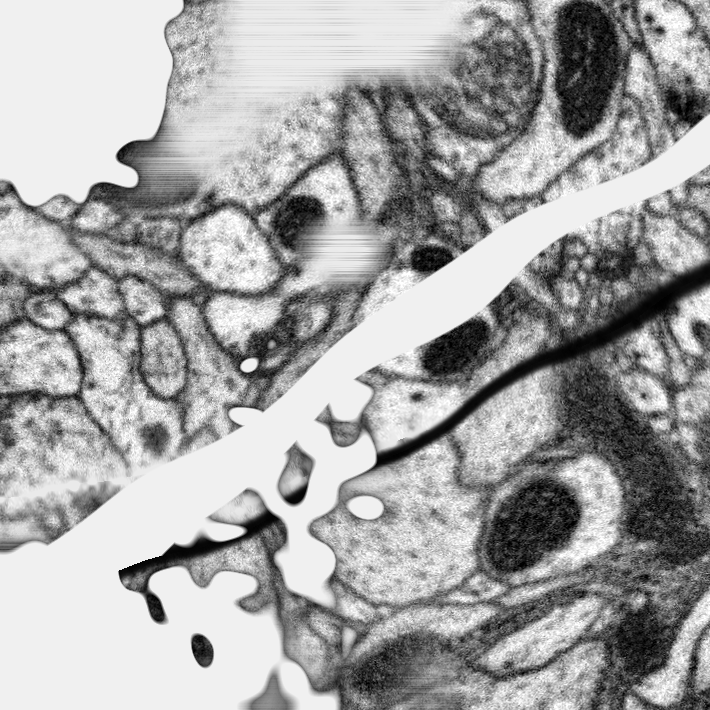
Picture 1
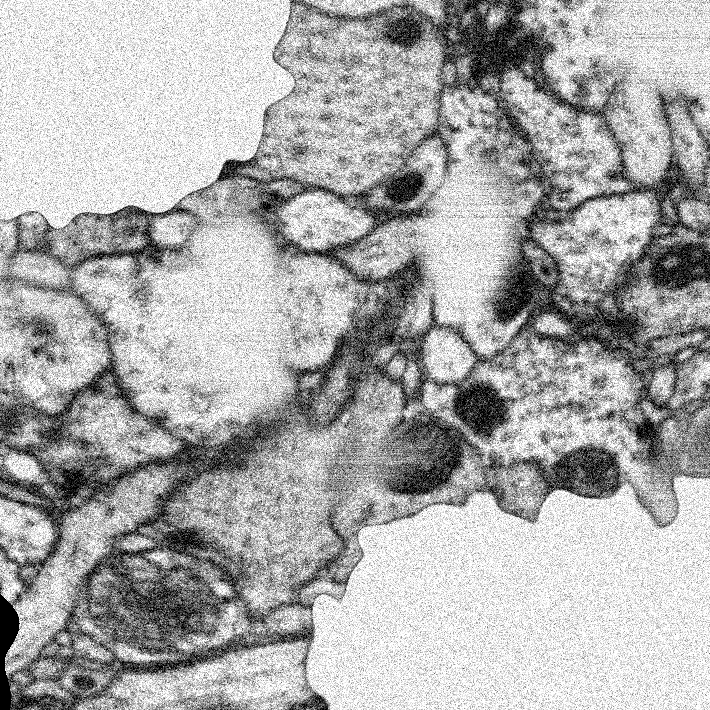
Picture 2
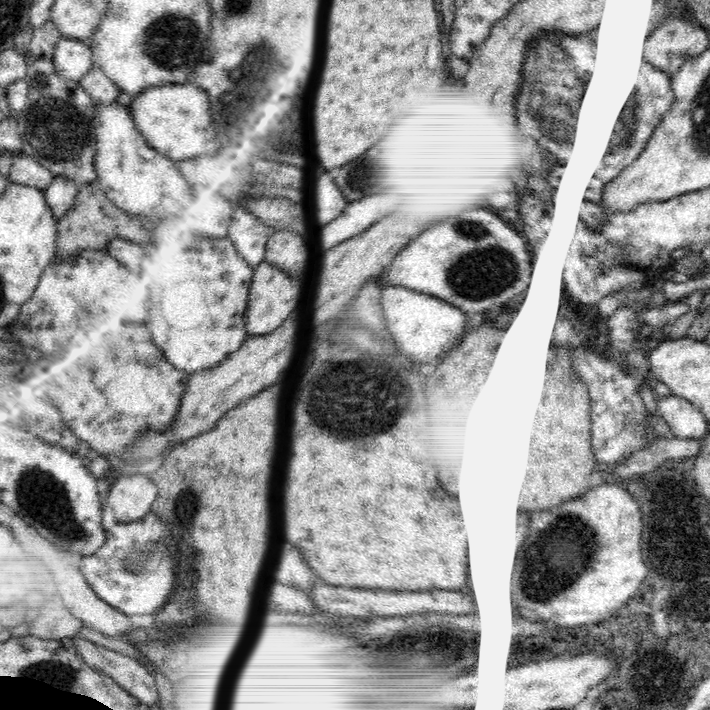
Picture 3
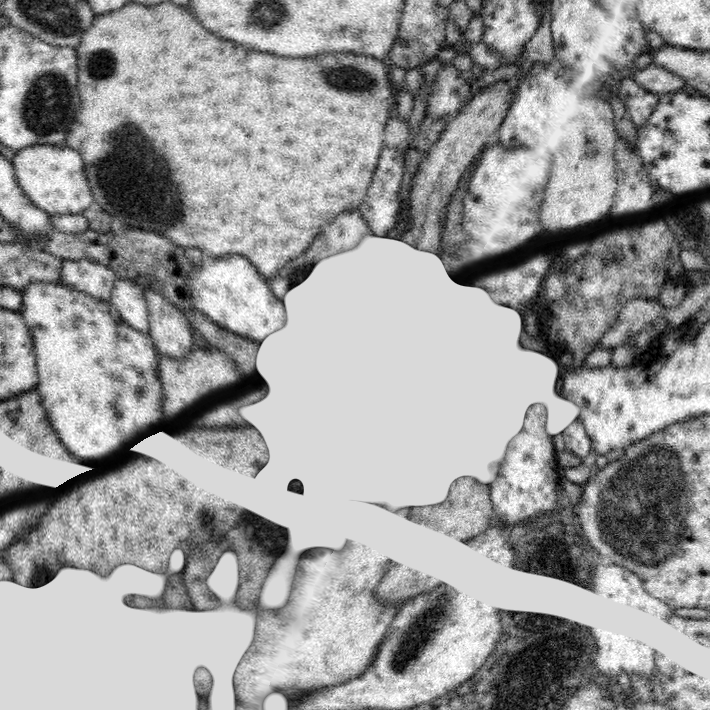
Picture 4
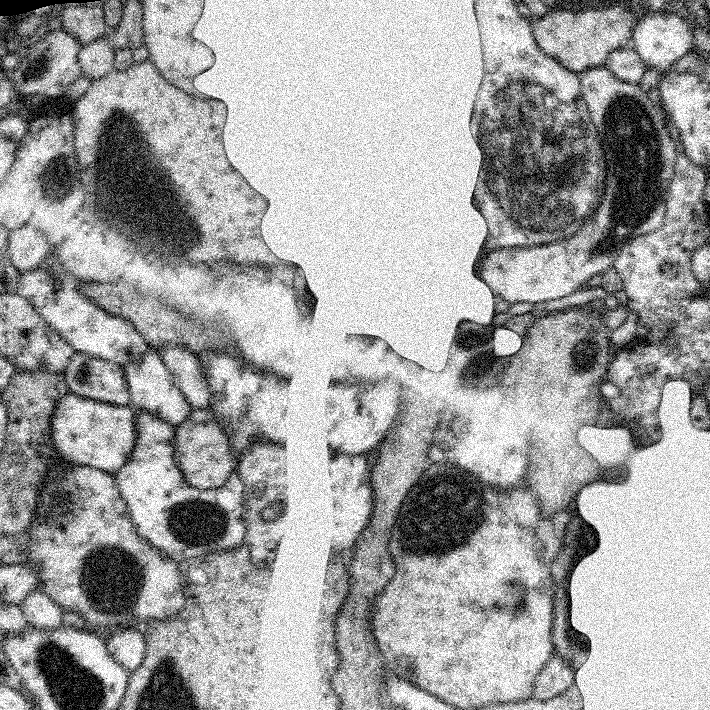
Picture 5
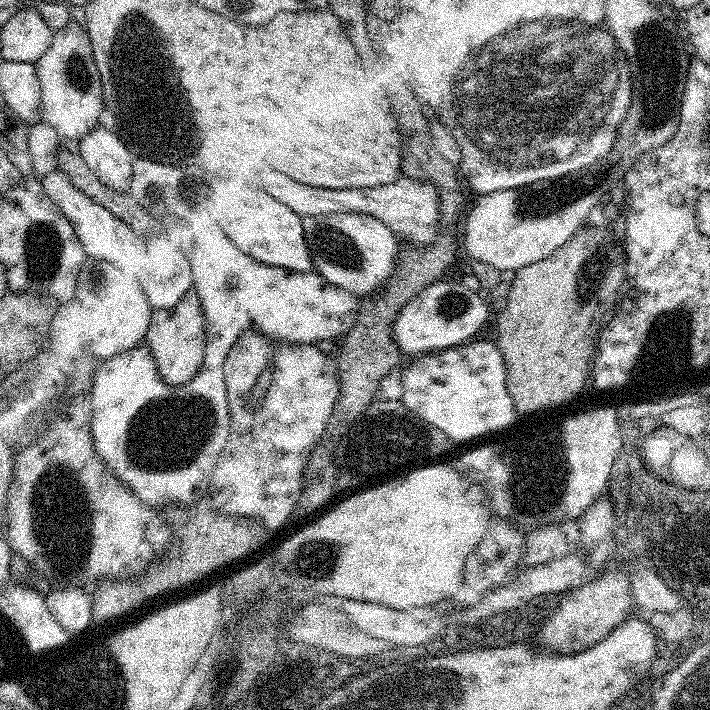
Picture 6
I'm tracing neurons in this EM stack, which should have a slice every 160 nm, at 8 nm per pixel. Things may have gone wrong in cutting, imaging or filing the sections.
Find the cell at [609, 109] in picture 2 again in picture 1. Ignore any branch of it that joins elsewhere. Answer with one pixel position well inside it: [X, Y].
[586, 46]

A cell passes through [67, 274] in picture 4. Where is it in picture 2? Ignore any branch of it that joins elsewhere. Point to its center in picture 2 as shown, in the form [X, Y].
[171, 230]

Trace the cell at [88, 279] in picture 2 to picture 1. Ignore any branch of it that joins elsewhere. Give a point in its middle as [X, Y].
[115, 394]

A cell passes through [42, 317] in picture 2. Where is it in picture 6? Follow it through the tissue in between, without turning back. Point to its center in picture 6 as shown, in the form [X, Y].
[112, 320]

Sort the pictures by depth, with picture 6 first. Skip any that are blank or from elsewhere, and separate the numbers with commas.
6, 5, 1, 3, 4, 2

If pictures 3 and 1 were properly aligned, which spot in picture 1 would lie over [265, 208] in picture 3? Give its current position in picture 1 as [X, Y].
[144, 262]

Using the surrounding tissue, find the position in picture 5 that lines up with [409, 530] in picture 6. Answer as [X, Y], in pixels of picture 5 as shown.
[493, 649]

